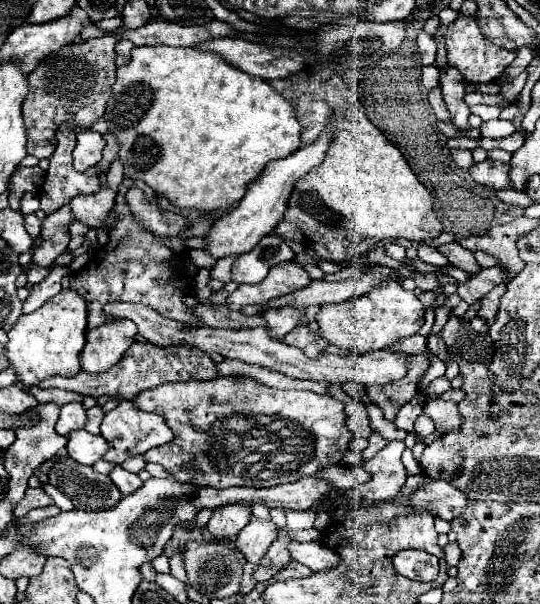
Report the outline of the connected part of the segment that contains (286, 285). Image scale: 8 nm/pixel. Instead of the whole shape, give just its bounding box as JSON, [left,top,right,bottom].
[227,261,311,311]

